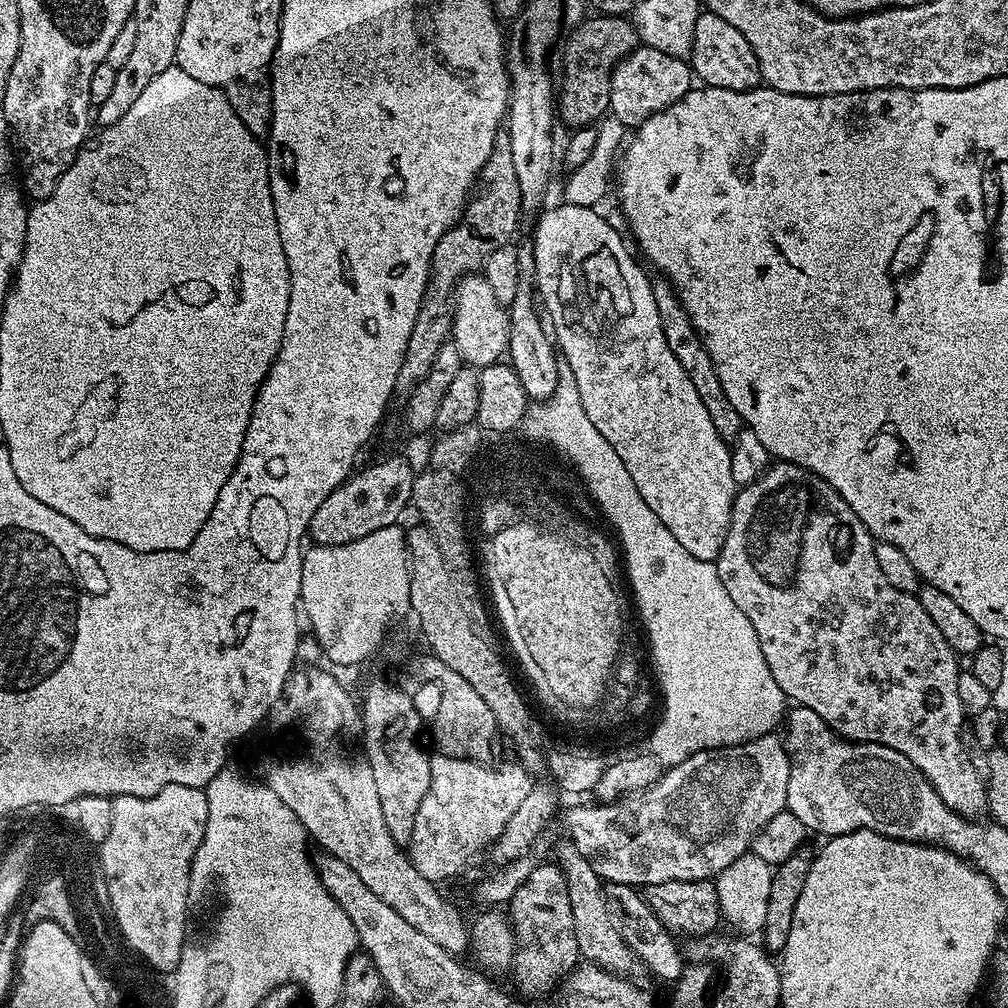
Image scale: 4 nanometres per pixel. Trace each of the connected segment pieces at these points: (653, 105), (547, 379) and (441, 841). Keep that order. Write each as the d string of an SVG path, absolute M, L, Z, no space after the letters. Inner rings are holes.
M637 46L630 55L618 62L610 78L610 112L628 130L635 130L654 114L678 102L693 87L694 73L687 59L662 54L662 50Z
M524 246L517 251L518 256L518 288L514 293L514 302L507 305L508 309L508 351L507 363L513 370L524 387L524 393L531 401L539 402L550 398L554 394L554 386L558 386L558 378L562 367L558 359L558 349L550 339L549 329L542 319L541 313L532 309L532 296L534 300L534 254L531 247ZM540 316L541 320L540 321ZM557 360L557 361L556 361Z
M447 758L432 760L432 781L430 782L430 788L426 790L426 796L422 798L422 806L418 806L418 814L414 817L414 834L406 846L406 855L411 860L414 870L418 870L418 874L422 874L422 878L433 882L441 882L440 880L448 880L451 876L458 875L483 848L484 851L491 849L497 838L502 834L506 822L510 822L510 818L514 818L514 810L518 810L518 805L524 801L526 794L530 794L534 781L530 774L526 774L526 770L521 764L509 762L509 764L502 765L501 768L488 767L492 766L475 760L450 760Z

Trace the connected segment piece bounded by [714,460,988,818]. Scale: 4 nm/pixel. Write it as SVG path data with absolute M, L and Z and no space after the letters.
M785 460L769 463L764 470L764 475L759 476L754 482L743 485L737 491L732 503L730 526L726 530L726 538L722 542L722 550L714 561L718 570L718 578L722 578L722 586L726 586L726 594L734 601L734 606L750 618L750 626L754 626L754 634L758 634L758 646L762 646L762 658L766 658L766 666L770 666L770 674L774 674L774 682L783 690L785 697L793 705L814 710L826 726L830 726L844 740L854 740L858 744L881 744L890 746L890 750L898 750L898 754L906 754L914 766L934 786L938 798L946 802L952 812L959 812L965 818L980 818L988 811L988 790L986 780L970 757L963 750L960 731L966 724L966 713L962 702L958 702L958 678L962 671L961 661L957 653L942 638L938 626L922 610L919 599L911 592L894 590L886 574L882 574L882 566L878 566L876 557L877 541L866 530L866 526L850 510L850 506L822 478L813 472L807 472L802 466L791 464Z

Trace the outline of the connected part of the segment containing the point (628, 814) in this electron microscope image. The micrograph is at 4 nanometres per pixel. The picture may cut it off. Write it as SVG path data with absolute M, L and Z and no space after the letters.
M770 731L765 736L759 736L753 740L747 740L745 744L731 744L725 748L707 748L701 752L690 754L682 762L671 765L666 771L661 773L649 788L642 792L633 792L630 796L621 796L615 802L600 802L597 808L572 808L568 812L568 832L570 843L578 846L578 851L586 862L590 862L590 867L594 874L598 874L600 879L608 884L628 884L633 886L647 886L658 882L668 882L681 880L682 882L694 882L695 880L712 880L730 862L738 862L738 858L749 855L752 842L756 835L763 830L766 822L774 818L774 814L785 811L788 807L786 802L786 786L790 782L790 758L784 748L783 739L775 731Z

